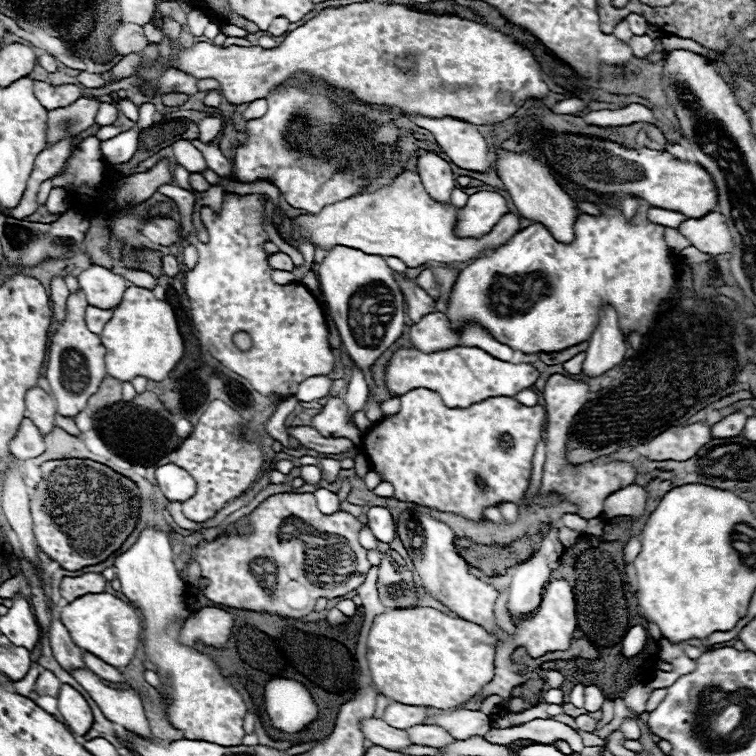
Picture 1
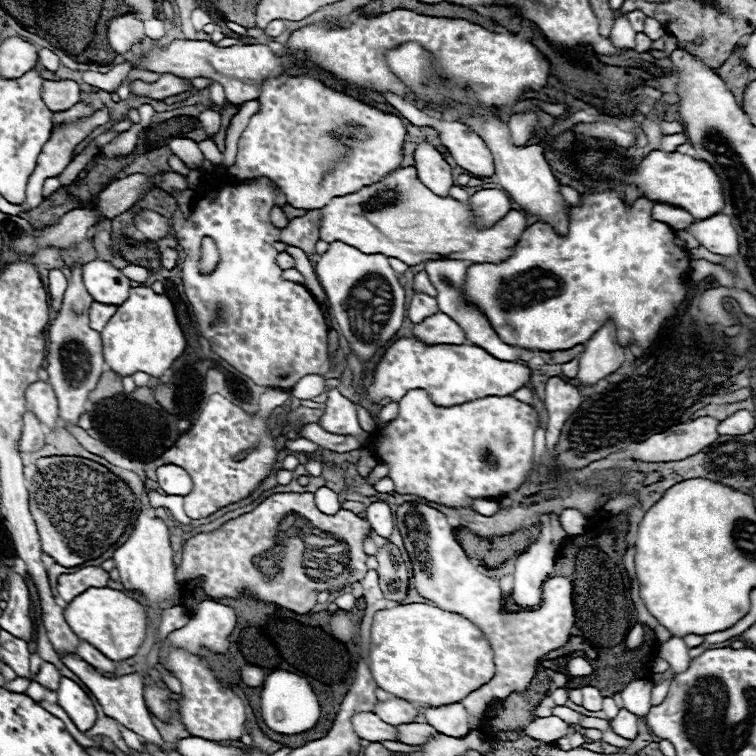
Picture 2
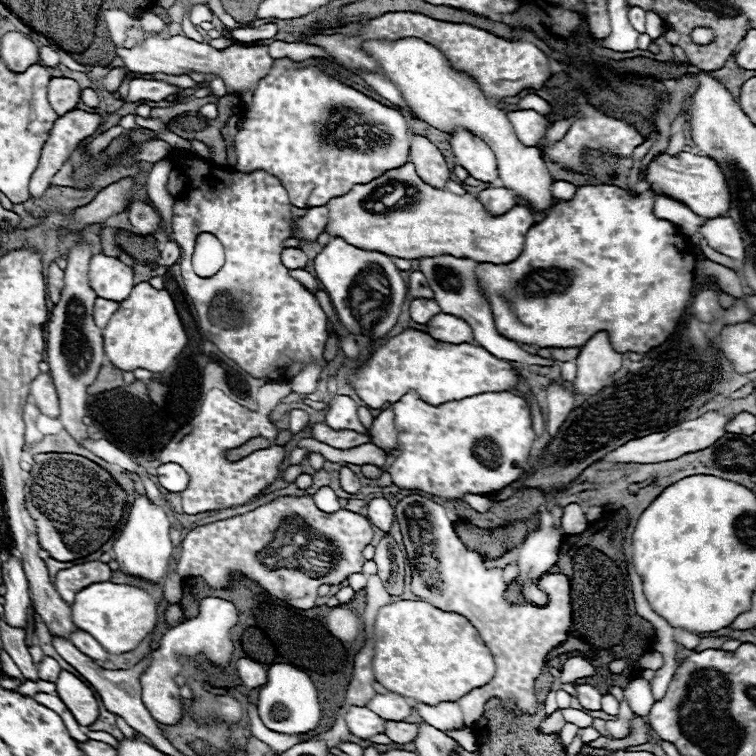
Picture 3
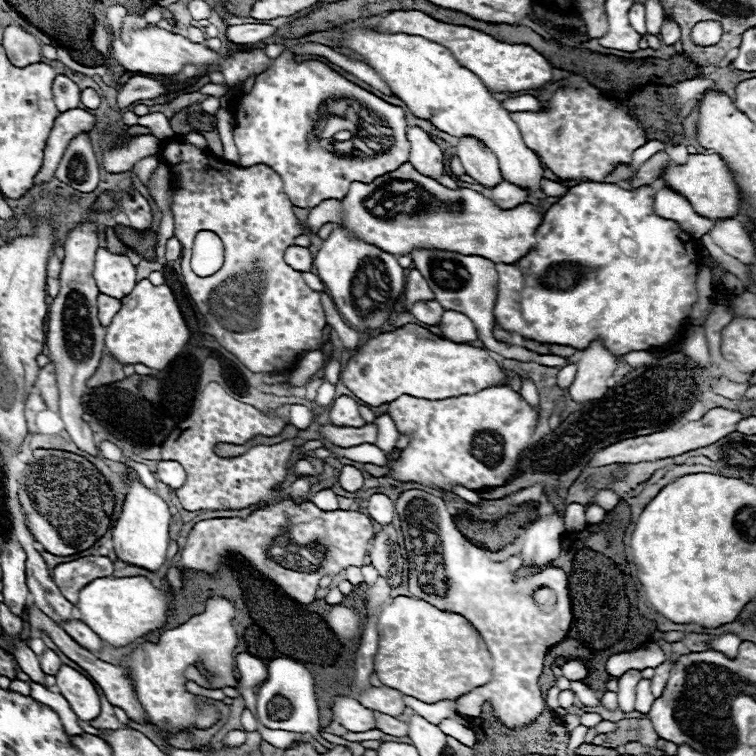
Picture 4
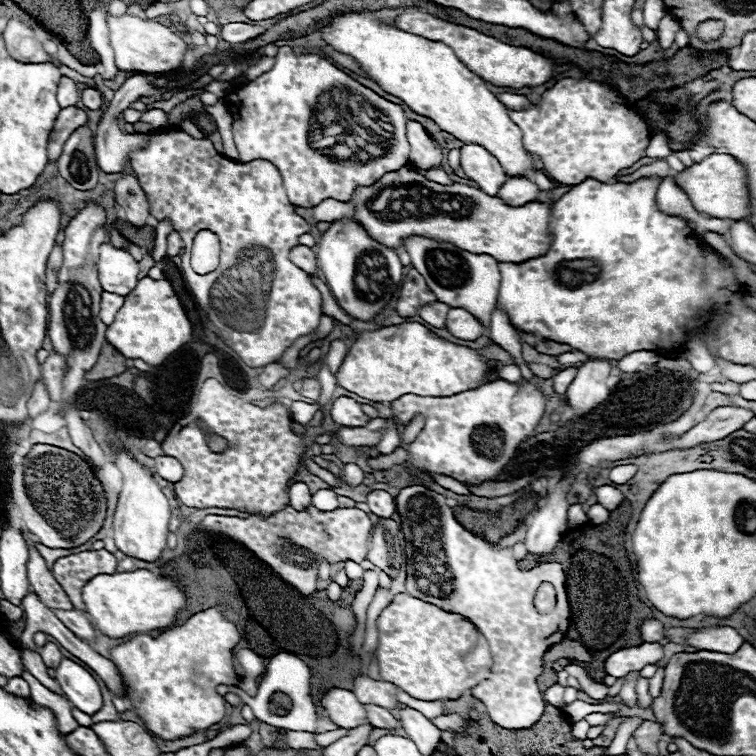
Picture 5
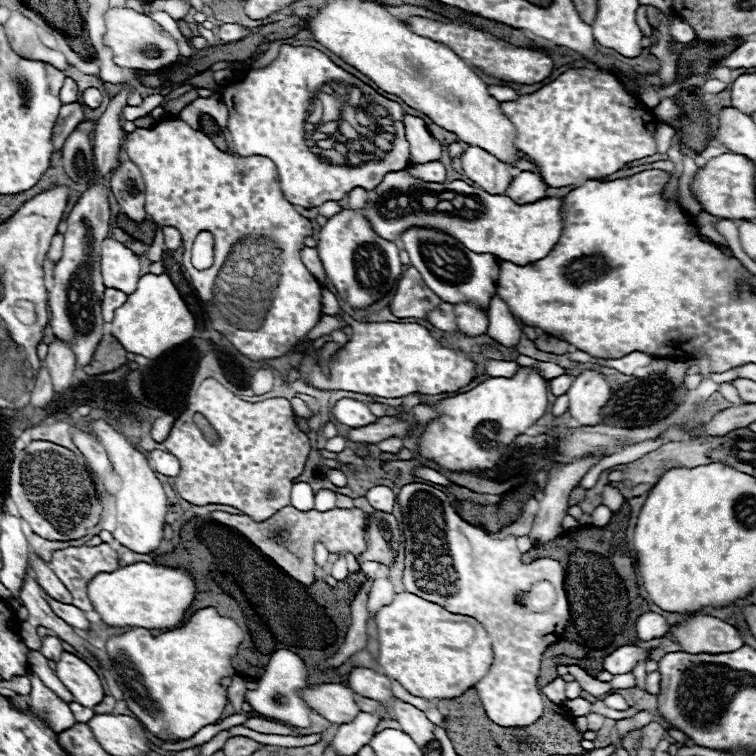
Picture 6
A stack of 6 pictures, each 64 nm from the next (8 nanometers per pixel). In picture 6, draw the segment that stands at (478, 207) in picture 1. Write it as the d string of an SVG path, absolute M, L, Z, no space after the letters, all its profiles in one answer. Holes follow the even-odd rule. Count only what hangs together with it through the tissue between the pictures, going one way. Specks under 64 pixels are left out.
M524 170L514 176L514 182L504 194L510 196L516 204L530 204L534 200L542 200L546 196L546 188L548 184L540 178L540 174Z

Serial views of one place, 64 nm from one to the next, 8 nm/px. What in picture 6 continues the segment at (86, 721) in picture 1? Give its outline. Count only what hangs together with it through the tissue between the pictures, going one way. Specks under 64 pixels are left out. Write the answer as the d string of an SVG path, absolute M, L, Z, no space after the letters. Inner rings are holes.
M62 652L56 664L56 676L74 694L74 700L82 706L96 706L104 698L104 688L92 666L72 652Z

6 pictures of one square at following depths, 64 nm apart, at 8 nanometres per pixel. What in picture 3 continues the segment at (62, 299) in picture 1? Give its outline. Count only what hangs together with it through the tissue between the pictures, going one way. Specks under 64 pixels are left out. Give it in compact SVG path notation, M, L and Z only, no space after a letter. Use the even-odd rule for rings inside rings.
M52 262L52 264L48 266L46 282L48 282L48 298L50 298L50 302L54 302L54 304L60 300L60 292L62 292L62 288L64 288L62 278L64 278L62 268L60 268L58 264Z

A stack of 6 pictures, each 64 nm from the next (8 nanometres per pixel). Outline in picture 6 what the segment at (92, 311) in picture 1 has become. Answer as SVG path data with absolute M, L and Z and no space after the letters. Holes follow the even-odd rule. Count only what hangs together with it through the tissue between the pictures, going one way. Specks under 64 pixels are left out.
M106 288L104 300L102 300L102 318L104 318L104 322L112 322L114 310L126 302L126 296L128 294L118 292L116 288Z

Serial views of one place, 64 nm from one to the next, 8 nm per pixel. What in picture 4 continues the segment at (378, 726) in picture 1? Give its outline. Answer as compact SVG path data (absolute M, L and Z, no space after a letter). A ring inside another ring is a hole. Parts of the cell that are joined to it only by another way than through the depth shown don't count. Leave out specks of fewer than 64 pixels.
M334 696L332 712L334 712L334 718L350 732L366 732L376 728L372 710L364 708L352 696Z

